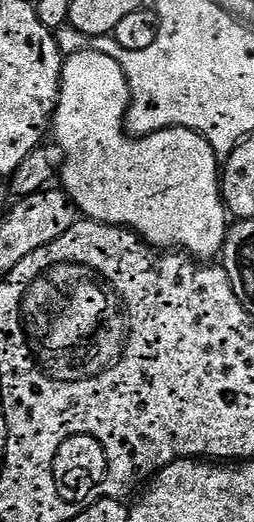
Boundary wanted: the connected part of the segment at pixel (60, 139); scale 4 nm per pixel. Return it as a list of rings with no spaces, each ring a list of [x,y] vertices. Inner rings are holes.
[[[88,47],[64,60],[59,102],[53,118],[54,144],[65,154],[61,166],[63,192],[84,218],[130,227],[156,247],[178,247],[199,259],[214,258],[211,256],[222,250],[229,228],[229,214],[221,192],[220,158],[207,140],[191,129],[162,129],[148,137],[128,135],[125,122],[130,105],[131,92],[125,75],[109,55],[101,55]]]

